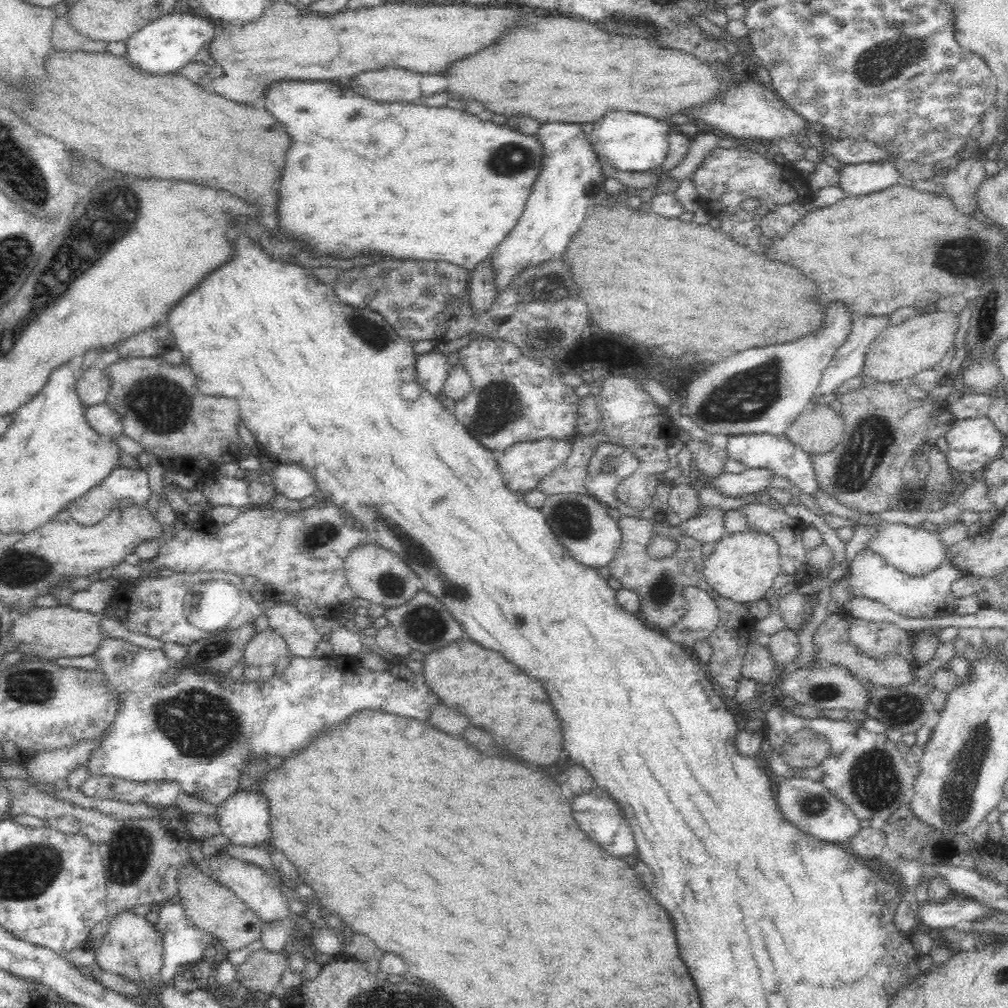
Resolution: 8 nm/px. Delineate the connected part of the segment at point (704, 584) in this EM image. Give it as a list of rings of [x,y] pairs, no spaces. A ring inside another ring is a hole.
[[[622,516],[618,520],[618,528],[622,532],[622,546],[618,548],[618,554],[614,556],[614,560],[608,564],[610,572],[614,578],[620,580],[622,588],[628,590],[636,590],[640,594],[640,612],[646,618],[646,624],[658,628],[658,630],[666,630],[670,626],[674,626],[676,622],[682,620],[682,616],[688,612],[688,604],[684,600],[684,584],[690,586],[700,586],[706,592],[712,592],[716,604],[718,604],[718,612],[720,612],[720,624],[718,628],[714,628],[710,642],[710,660],[706,666],[710,670],[710,678],[714,682],[714,686],[718,688],[720,696],[724,700],[734,700],[740,688],[740,680],[742,676],[742,666],[744,666],[744,652],[746,652],[746,644],[748,644],[748,632],[754,626],[754,622],[758,618],[750,616],[750,604],[742,604],[742,602],[734,602],[730,598],[720,596],[718,592],[714,592],[714,588],[708,584],[706,576],[704,576],[704,554],[702,548],[704,544],[700,544],[696,538],[684,534],[680,530],[680,526],[670,526],[668,522],[656,522],[652,520],[642,520],[642,518],[632,518],[632,516]],[[652,534],[668,534],[676,540],[680,540],[680,552],[676,558],[666,558],[666,560],[652,560],[648,556],[648,544],[650,544],[650,536]]]

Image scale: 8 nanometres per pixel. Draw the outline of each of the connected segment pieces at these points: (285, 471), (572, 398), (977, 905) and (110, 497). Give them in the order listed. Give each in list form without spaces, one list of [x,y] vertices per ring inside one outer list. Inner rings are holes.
[[[276,464],[274,472],[268,476],[278,494],[284,494],[288,500],[304,500],[308,496],[320,496],[318,482],[296,464]]]
[[[490,338],[472,340],[468,346],[456,350],[456,354],[460,358],[458,364],[472,378],[472,392],[468,392],[468,396],[464,396],[454,404],[452,414],[468,430],[468,434],[474,440],[478,440],[484,448],[490,448],[492,452],[504,452],[506,448],[518,442],[536,442],[546,438],[570,442],[576,438],[580,396],[576,396],[576,388],[568,388],[562,382],[552,358],[522,356],[520,348],[516,348],[514,344]]]
[[[952,896],[950,900],[942,904],[920,904],[918,918],[922,926],[928,928],[956,928],[958,922],[964,920],[984,920],[988,916],[994,916],[996,910],[990,908],[988,904],[982,904],[980,900],[972,900],[966,896]]]
[[[114,468],[106,480],[94,486],[90,492],[82,494],[80,498],[72,500],[68,510],[72,518],[82,524],[90,526],[100,522],[110,510],[112,504],[120,498],[132,498],[134,502],[148,502],[152,496],[150,490],[150,476],[142,468]]]

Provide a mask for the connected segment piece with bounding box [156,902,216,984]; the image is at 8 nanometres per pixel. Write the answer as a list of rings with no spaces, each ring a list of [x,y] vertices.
[[[164,902],[156,928],[164,930],[164,964],[162,984],[174,984],[178,970],[202,960],[204,950],[216,944],[216,938],[196,928],[180,904]]]

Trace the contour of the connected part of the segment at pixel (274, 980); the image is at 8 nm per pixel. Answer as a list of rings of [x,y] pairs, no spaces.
[[[252,952],[250,958],[238,968],[238,982],[248,990],[260,990],[284,1000],[288,988],[280,984],[280,976],[290,968],[290,960],[284,952]]]

